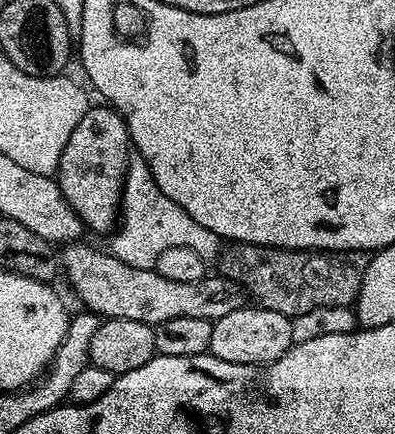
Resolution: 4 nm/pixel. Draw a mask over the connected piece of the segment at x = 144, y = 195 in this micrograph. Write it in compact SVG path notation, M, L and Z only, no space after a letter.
M131 151L126 167L120 227L109 240L110 255L137 268L154 268L160 254L164 254L164 250L172 250L172 246L185 246L187 250L200 254L200 258L207 262L217 261L220 255L220 238L212 234L212 230L204 230L204 226L200 226L200 222L196 222L188 210L180 210L180 206L176 206L176 202L172 202L172 198L168 198L160 186L156 186L156 178L152 178L148 162L144 162L144 158L136 151Z

